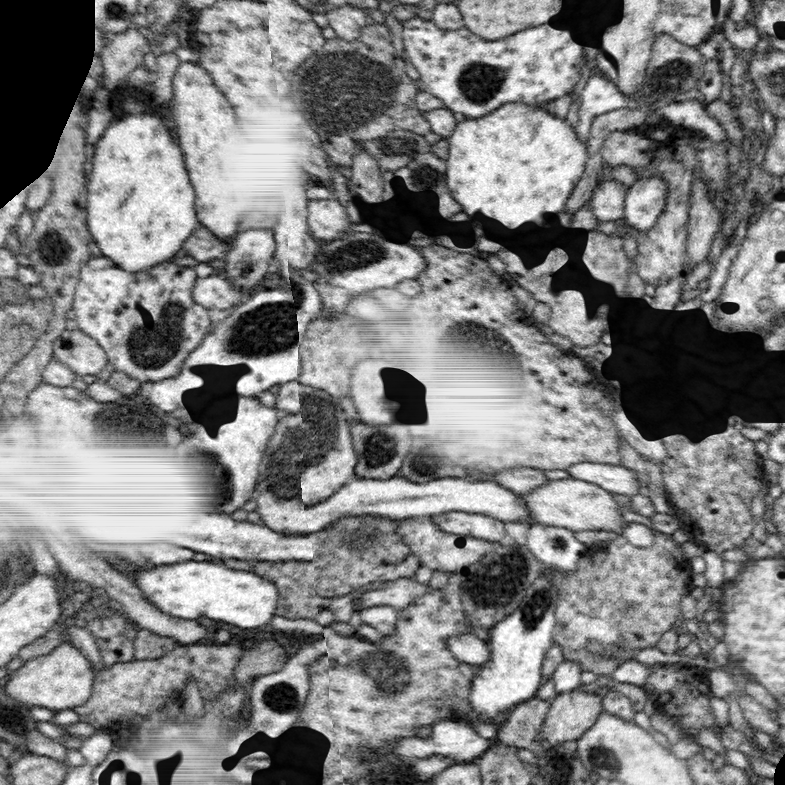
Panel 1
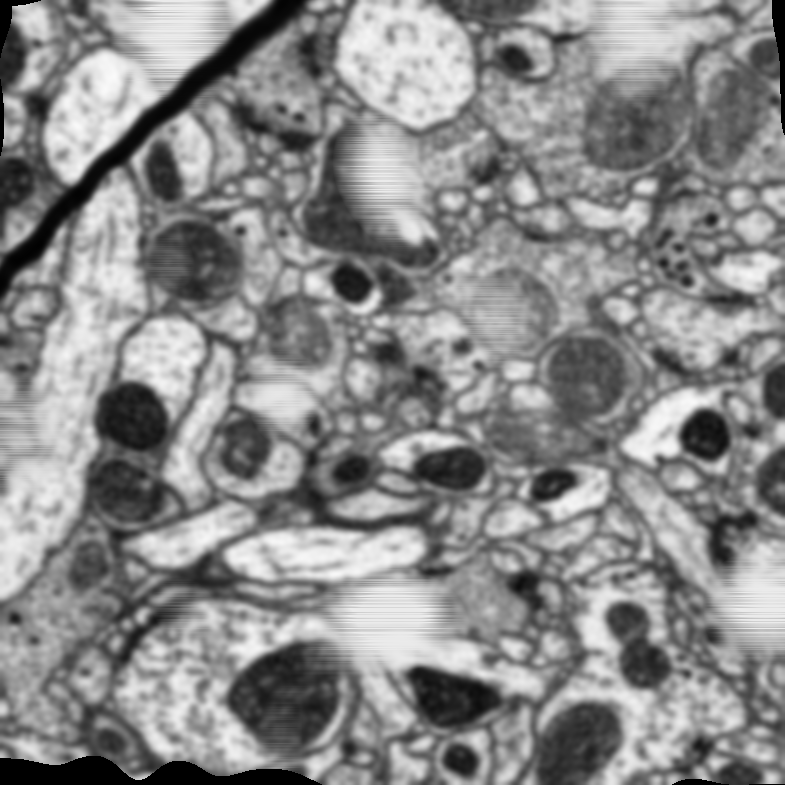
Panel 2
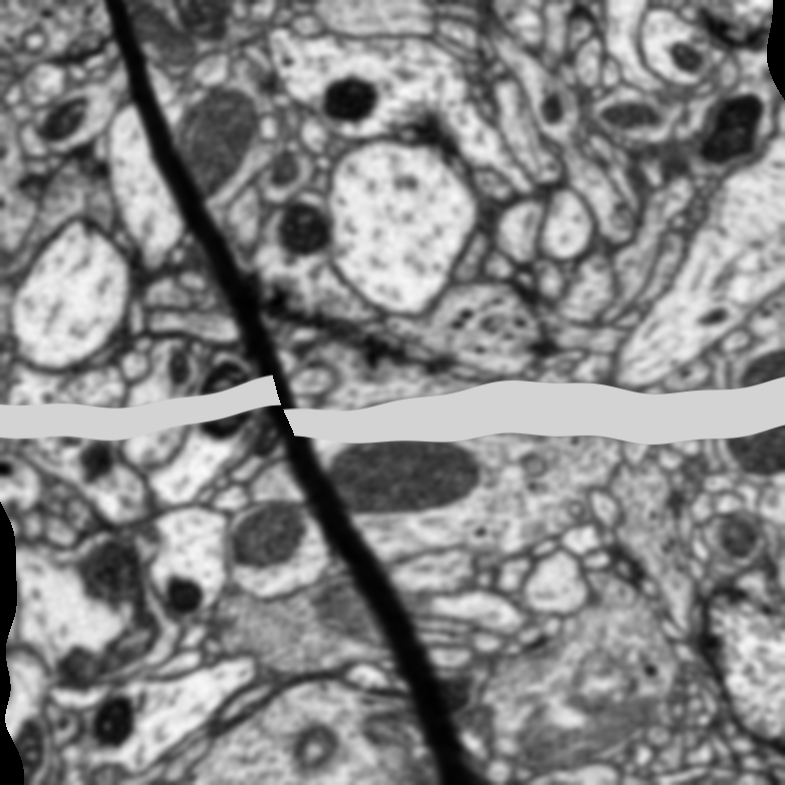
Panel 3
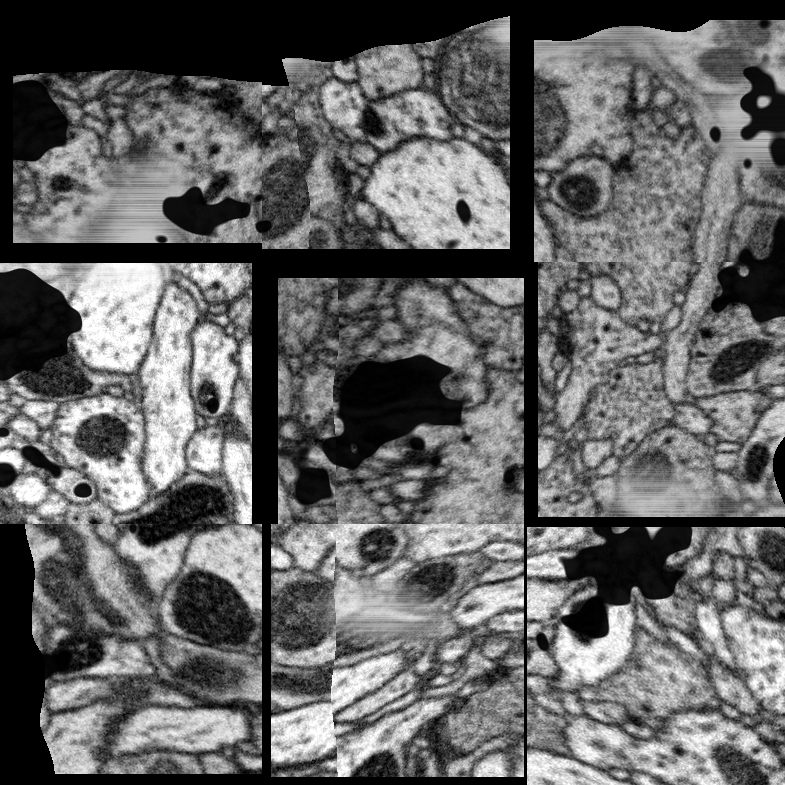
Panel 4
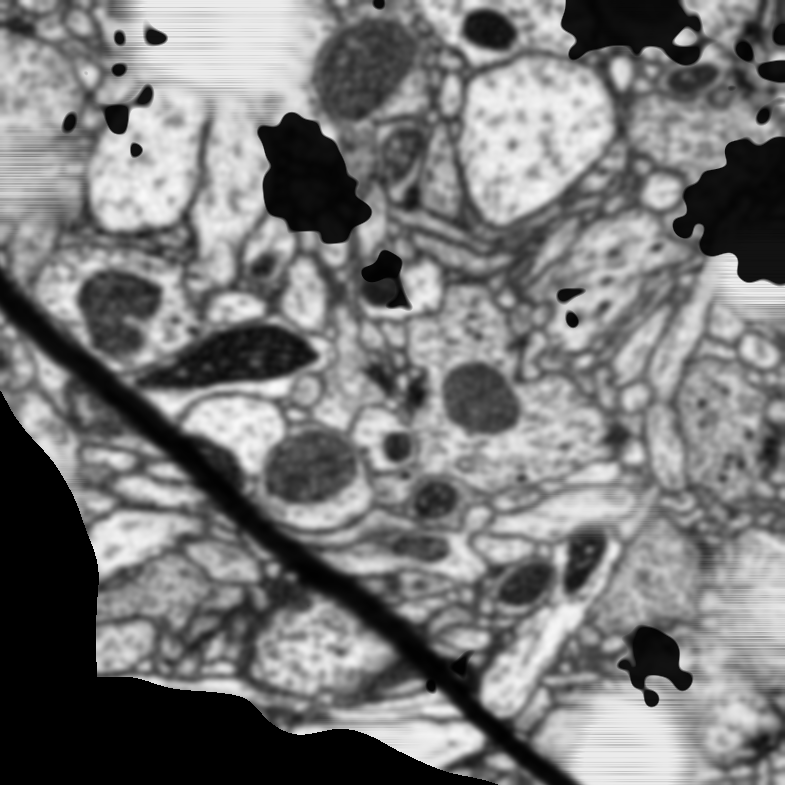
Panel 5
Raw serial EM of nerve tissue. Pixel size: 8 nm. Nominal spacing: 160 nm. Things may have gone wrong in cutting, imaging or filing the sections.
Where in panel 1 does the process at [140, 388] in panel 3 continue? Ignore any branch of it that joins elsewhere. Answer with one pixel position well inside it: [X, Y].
[247, 263]

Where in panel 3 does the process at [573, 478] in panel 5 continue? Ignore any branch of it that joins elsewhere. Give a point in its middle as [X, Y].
[579, 541]

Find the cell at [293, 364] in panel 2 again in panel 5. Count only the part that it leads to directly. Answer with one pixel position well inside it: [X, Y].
[355, 383]

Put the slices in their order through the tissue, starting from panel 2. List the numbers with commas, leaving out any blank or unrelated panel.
2, 4, 5, 1, 3

